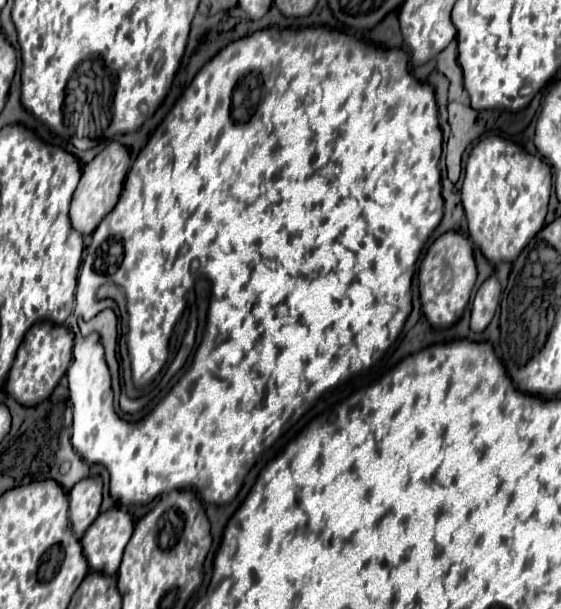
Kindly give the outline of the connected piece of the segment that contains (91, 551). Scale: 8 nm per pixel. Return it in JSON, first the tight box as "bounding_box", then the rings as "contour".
{"bounding_box":[82,506,134,576],"contour":[[[114,506],[102,512],[82,536],[82,550],[94,572],[114,576],[118,572],[124,546],[134,530],[128,510]]]}

